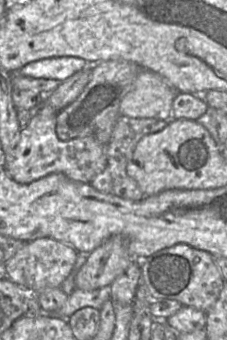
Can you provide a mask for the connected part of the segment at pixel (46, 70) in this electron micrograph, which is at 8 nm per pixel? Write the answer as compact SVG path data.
M64 56L34 61L17 71L25 77L54 79L60 83L89 66L82 58Z

